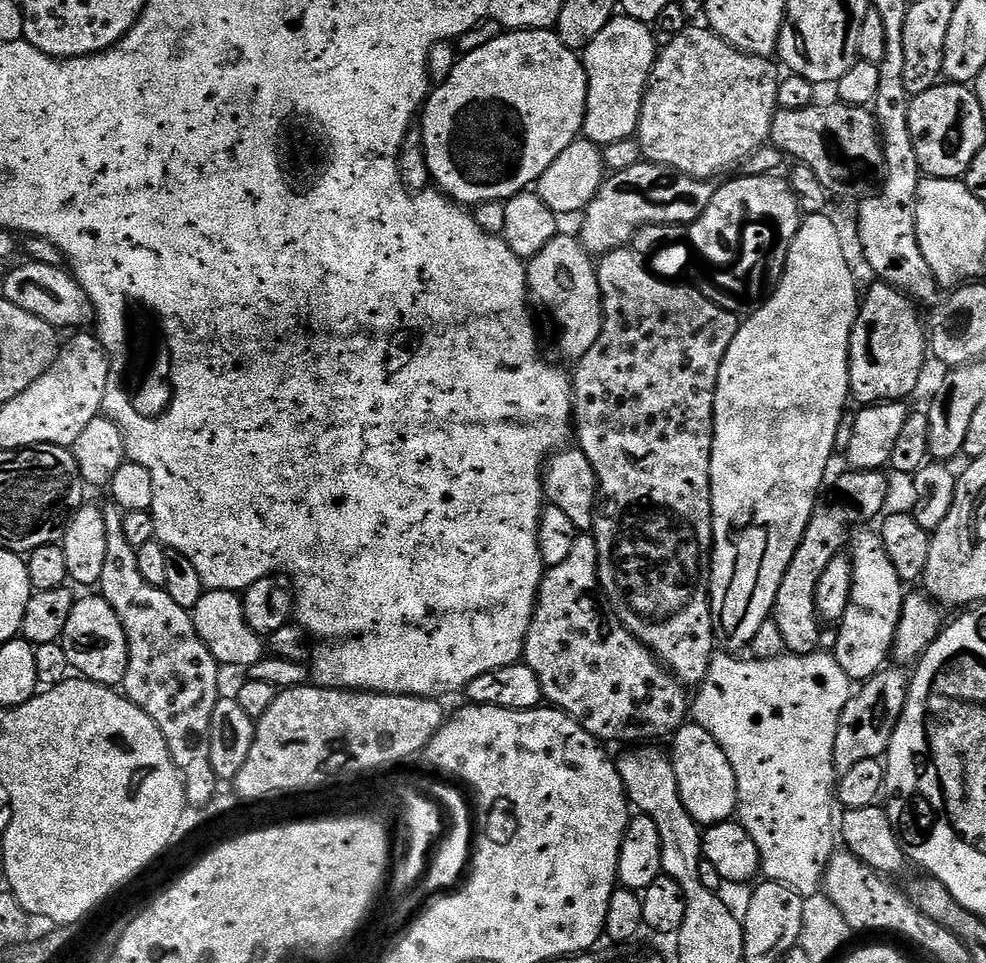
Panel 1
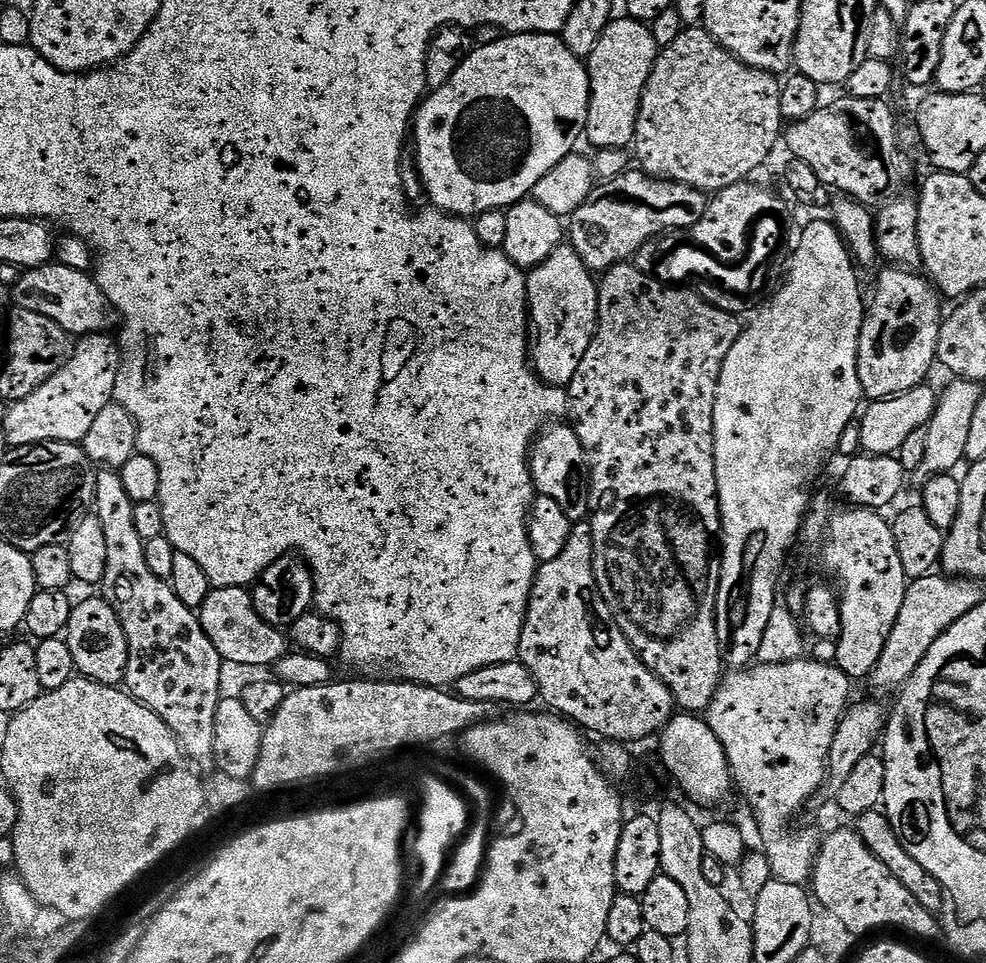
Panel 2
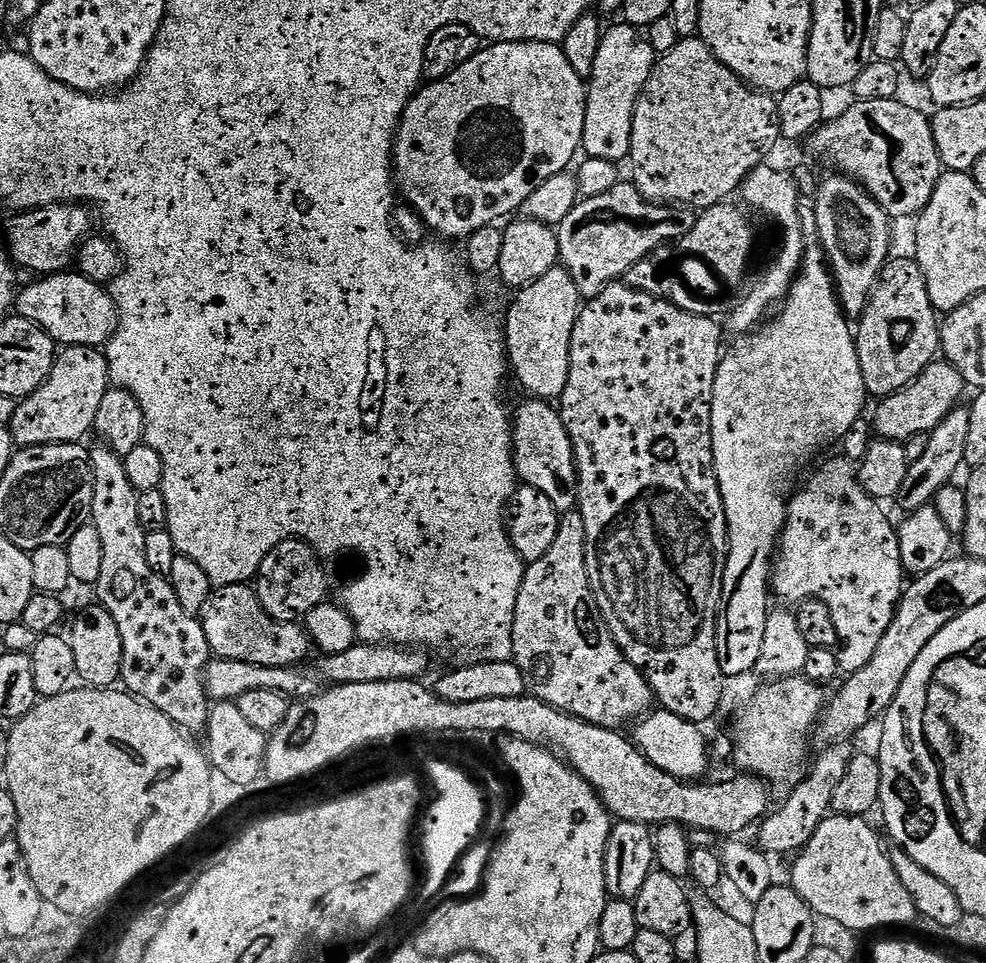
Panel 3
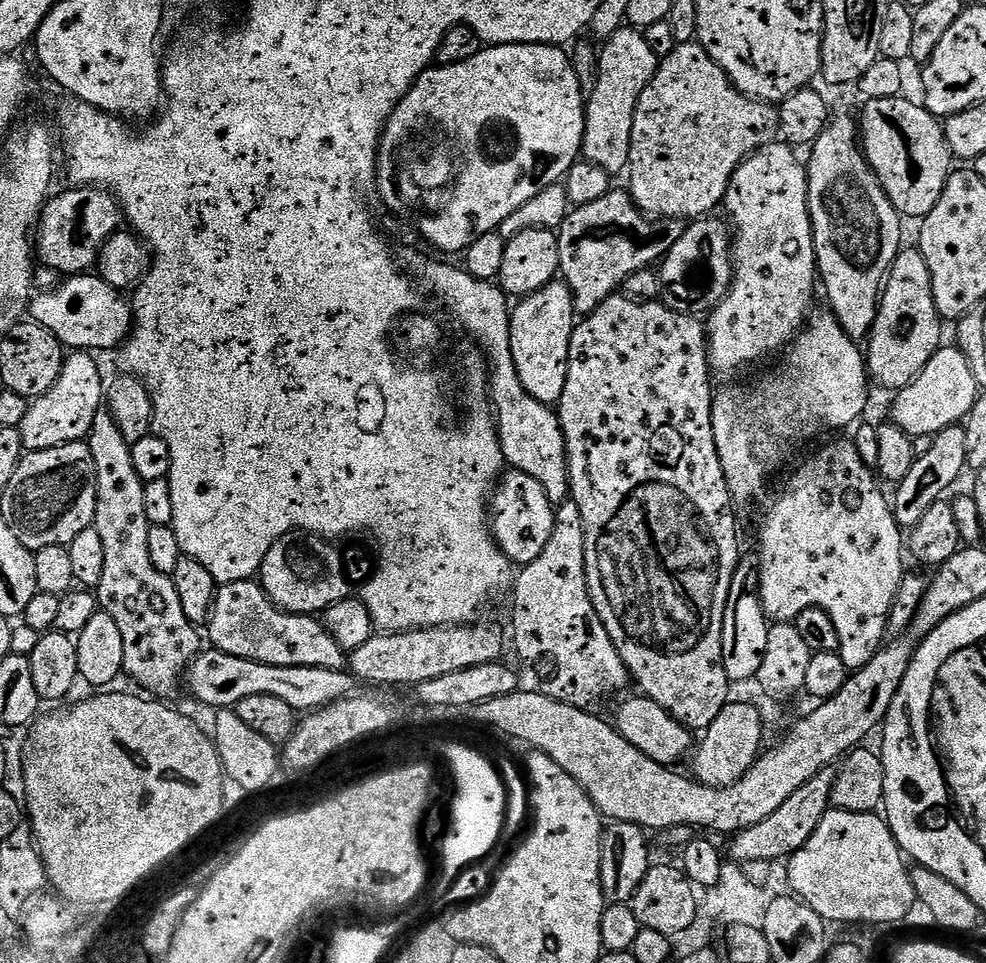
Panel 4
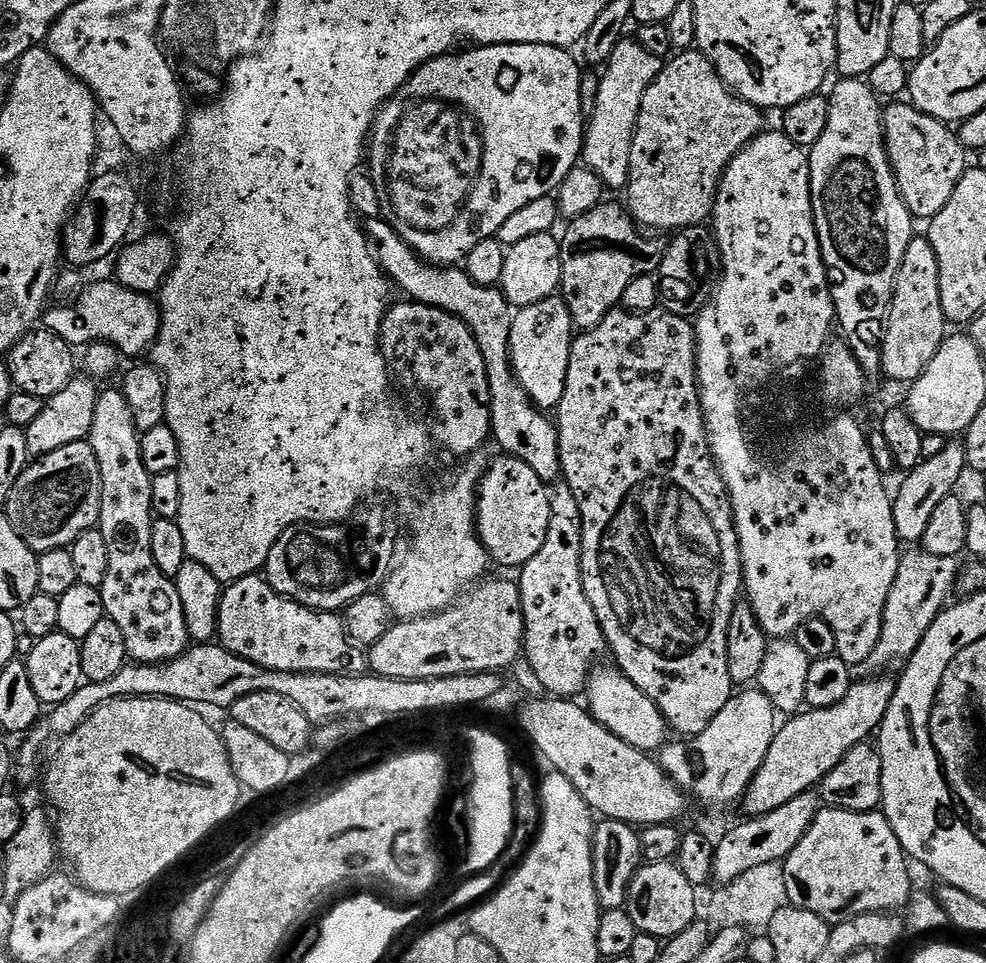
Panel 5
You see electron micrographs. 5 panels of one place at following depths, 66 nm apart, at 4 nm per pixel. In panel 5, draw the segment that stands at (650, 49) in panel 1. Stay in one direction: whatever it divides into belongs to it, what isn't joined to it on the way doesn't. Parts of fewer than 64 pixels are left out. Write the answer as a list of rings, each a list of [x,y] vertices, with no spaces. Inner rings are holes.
[[[624,38],[616,45],[609,60],[603,65],[598,102],[594,114],[586,124],[584,134],[583,167],[594,170],[605,189],[627,189],[630,178],[630,146],[634,142],[634,130],[638,122],[638,110],[646,90],[658,78],[662,62],[654,54],[642,50],[634,38]]]

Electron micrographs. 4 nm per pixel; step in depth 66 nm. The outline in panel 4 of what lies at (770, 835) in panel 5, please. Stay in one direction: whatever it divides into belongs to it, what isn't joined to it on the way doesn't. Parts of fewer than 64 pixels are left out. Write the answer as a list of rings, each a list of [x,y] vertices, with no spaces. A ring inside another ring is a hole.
[[[823,768],[814,774],[814,778],[810,778],[810,782],[806,782],[806,786],[798,786],[798,790],[794,790],[794,794],[790,794],[790,798],[786,798],[786,802],[782,802],[774,814],[770,814],[770,818],[762,818],[758,826],[735,833],[730,840],[731,859],[743,866],[750,862],[772,864],[776,860],[784,862],[791,858],[799,848],[806,846],[810,834],[818,830],[818,822],[822,822],[824,815],[830,811],[835,777],[832,768]]]

